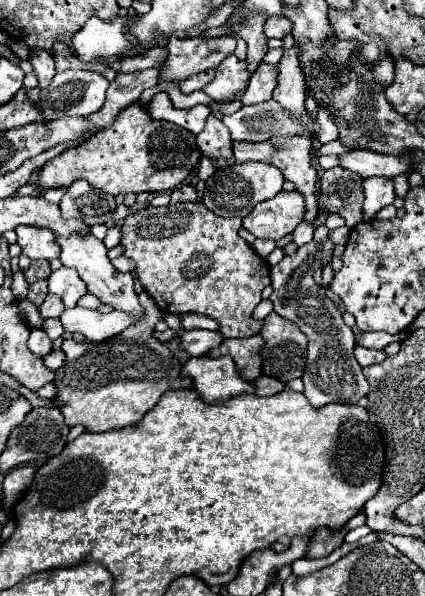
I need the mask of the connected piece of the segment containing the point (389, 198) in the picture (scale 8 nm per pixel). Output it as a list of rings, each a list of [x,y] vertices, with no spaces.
[[[369,177],[363,181],[365,191],[365,203],[363,203],[363,219],[369,221],[375,217],[379,209],[385,205],[391,205],[395,199],[393,181],[387,177]]]

